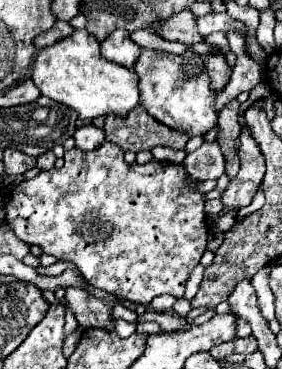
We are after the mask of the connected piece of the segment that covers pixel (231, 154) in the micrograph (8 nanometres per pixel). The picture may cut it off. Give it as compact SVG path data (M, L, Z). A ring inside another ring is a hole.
M233 99L231 103L227 103L227 107L223 107L223 111L219 111L219 121L217 121L217 125L219 125L217 143L221 145L229 179L233 179L239 171L237 147L239 147L241 125L237 121L237 113L239 113L239 103L237 103L237 99Z

